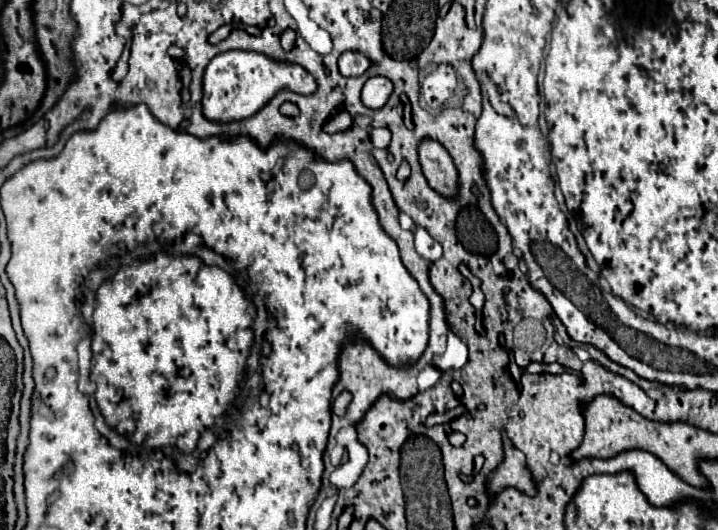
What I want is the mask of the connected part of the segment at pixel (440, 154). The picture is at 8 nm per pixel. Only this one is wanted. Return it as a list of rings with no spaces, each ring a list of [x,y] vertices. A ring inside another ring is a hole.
[[[424,138],[418,144],[418,156],[430,188],[442,196],[454,196],[458,188],[458,172],[446,148],[432,138]]]

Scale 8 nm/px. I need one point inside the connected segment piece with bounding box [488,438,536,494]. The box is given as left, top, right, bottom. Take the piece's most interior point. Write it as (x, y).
(512, 472)

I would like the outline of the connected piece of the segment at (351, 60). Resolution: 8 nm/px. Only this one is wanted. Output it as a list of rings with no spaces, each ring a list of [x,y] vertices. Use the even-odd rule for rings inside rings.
[[[348,52],[348,76],[362,76],[370,66],[368,58],[360,52]]]

